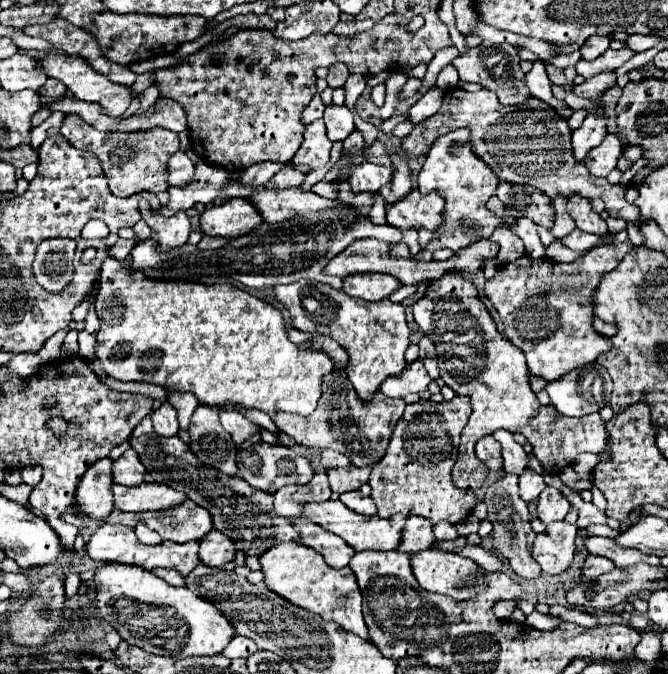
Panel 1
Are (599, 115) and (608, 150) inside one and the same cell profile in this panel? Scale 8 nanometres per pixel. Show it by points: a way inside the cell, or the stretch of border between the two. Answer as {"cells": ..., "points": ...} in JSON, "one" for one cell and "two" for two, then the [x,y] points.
{"cells":"two","points":[[583,163],[586,154],[592,148],[599,146],[606,137],[606,134],[609,133]]}

